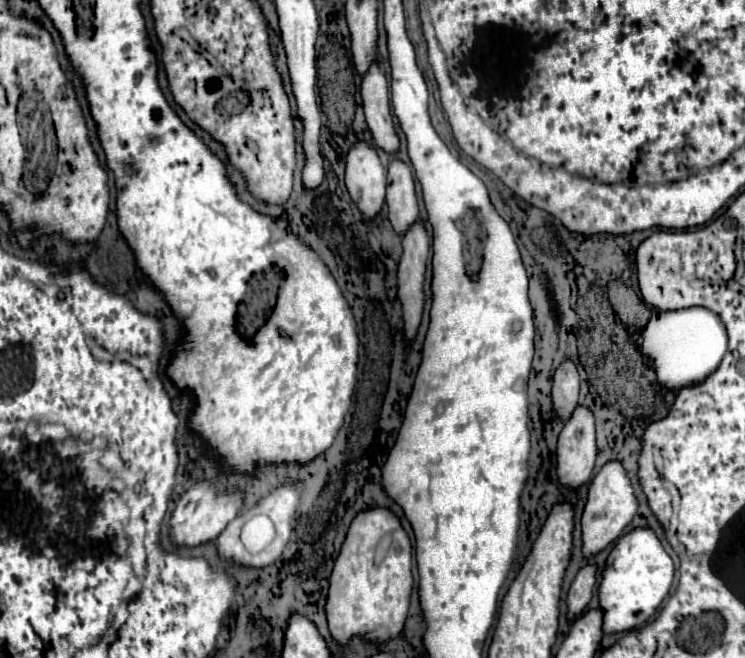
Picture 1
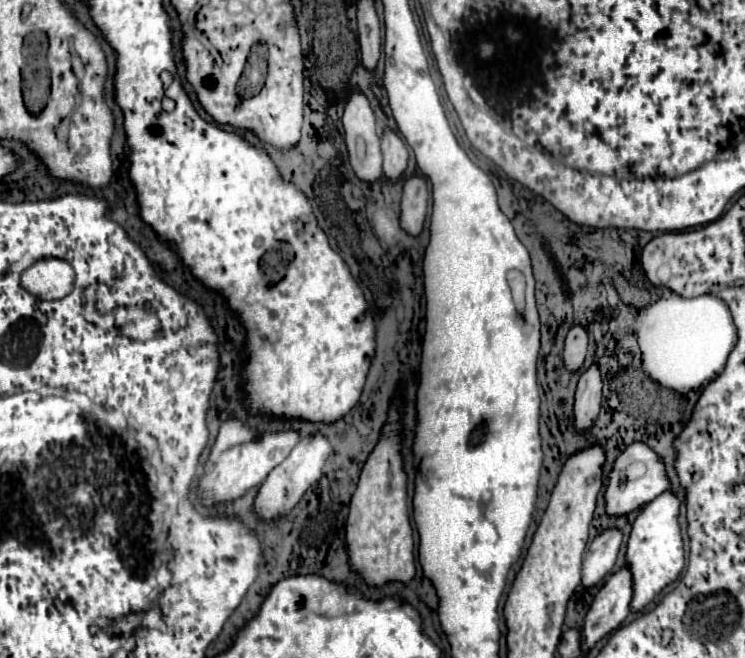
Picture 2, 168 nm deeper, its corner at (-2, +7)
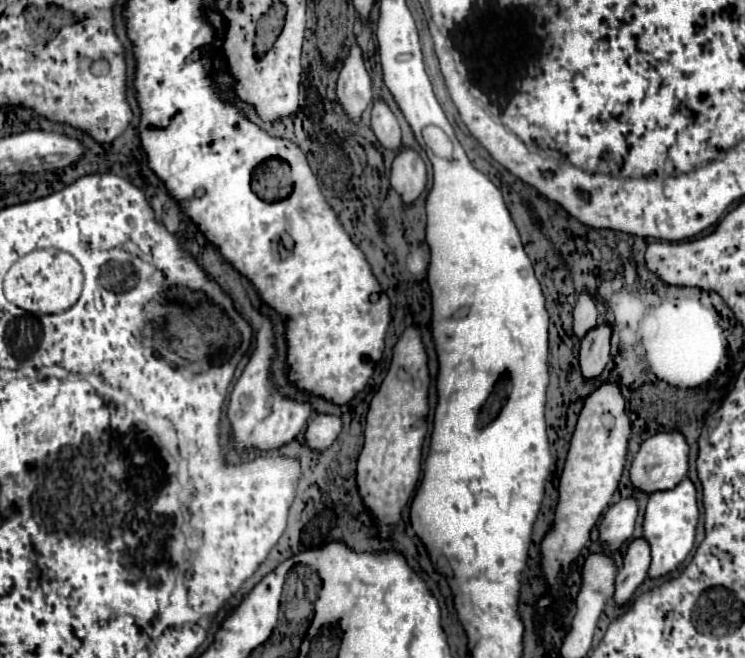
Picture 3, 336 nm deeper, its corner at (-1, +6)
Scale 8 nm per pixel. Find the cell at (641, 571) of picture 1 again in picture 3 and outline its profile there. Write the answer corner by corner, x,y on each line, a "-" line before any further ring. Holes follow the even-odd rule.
688,477
680,481
674,489
656,491
650,495
644,515
644,539
650,543
652,549
652,565
648,571
650,577
660,577
674,571
688,557
694,547
698,517
698,493

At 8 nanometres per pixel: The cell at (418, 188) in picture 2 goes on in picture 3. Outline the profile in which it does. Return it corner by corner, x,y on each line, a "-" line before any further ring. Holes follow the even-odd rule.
398,147
392,163
390,185
404,199
404,203
418,199
426,187
426,165
418,151
412,147

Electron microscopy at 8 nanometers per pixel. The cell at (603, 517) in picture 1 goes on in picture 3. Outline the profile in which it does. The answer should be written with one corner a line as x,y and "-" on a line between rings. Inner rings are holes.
656,433
654,437
646,439
640,445
640,451
636,453
632,467
630,467
630,481
634,487
654,493
654,491
664,491
664,489
674,489
688,473
688,441
682,433

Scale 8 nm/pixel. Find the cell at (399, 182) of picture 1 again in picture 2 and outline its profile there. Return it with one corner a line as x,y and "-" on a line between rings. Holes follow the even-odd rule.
385,130
383,138
381,138
381,150
383,150
385,178
389,182
397,182
407,170
407,160
409,160
407,148
393,130

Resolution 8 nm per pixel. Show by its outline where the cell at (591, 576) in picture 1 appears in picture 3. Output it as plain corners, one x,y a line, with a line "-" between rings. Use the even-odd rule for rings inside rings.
626,497
610,505
600,523
600,539
604,543
604,549
616,551
624,541
628,541
632,537
636,517
638,501
634,497

